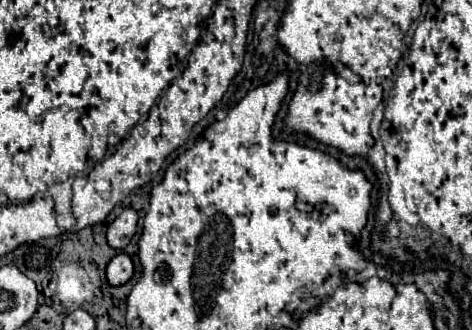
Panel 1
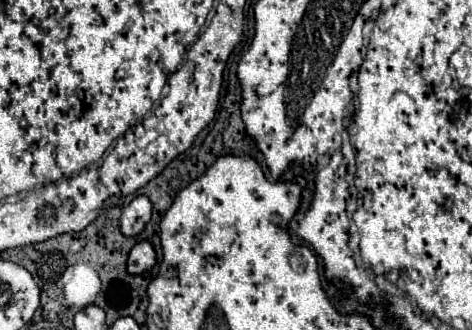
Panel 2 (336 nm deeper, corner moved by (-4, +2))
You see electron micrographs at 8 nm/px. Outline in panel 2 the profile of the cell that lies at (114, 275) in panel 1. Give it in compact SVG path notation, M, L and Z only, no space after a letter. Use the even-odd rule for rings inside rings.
M148 241L136 243L128 255L128 273L138 275L148 271L156 263L156 253Z

